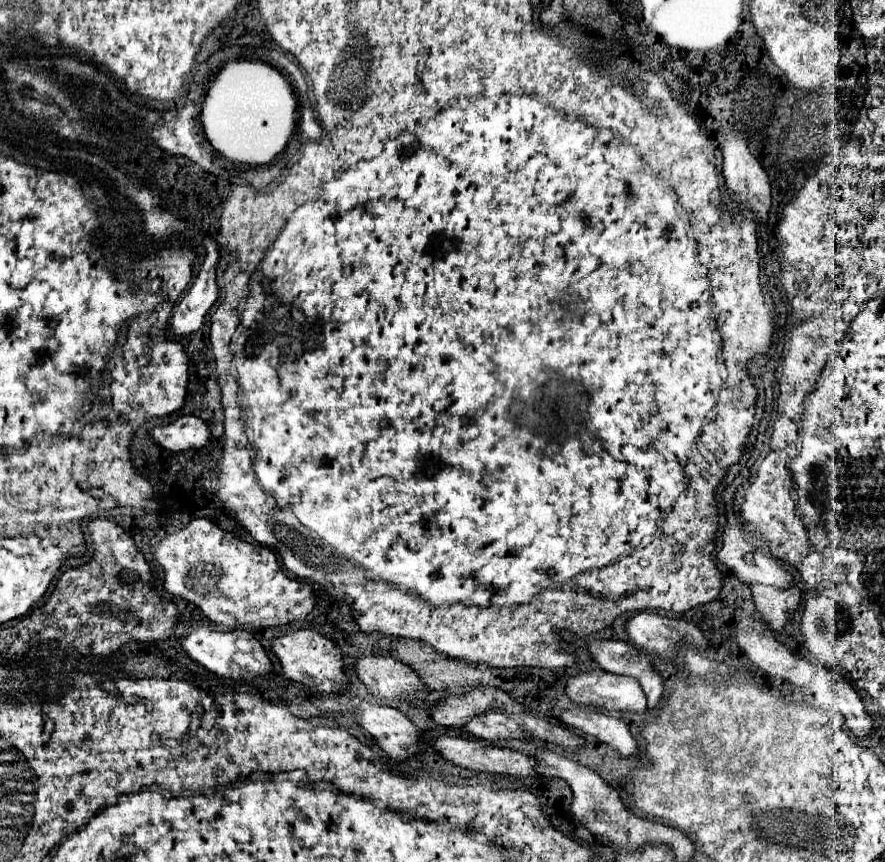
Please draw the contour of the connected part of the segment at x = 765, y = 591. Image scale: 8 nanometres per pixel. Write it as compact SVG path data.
M751 584L753 602L761 614L761 618L775 630L781 632L783 626L793 618L793 612L799 608L801 590L797 586L789 590L779 590L773 586Z

